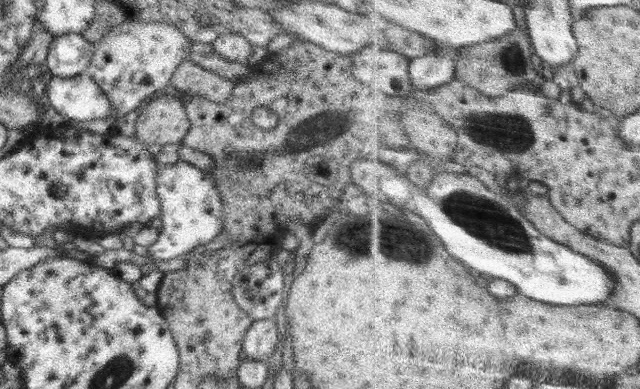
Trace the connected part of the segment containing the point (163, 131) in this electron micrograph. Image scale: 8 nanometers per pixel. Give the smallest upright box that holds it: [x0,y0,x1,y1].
[135,94,190,145]

